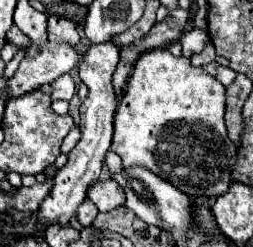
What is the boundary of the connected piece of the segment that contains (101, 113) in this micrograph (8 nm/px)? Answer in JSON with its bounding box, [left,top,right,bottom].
[37,42,119,228]

